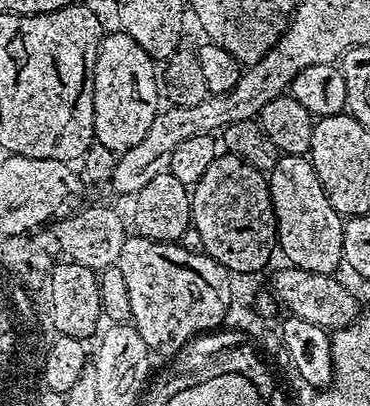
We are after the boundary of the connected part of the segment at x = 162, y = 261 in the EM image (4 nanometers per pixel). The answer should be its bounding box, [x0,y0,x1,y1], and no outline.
[125,235,233,355]

